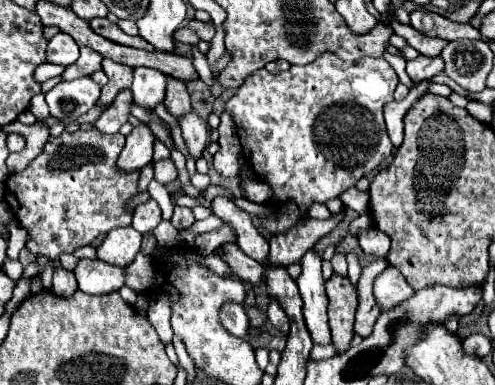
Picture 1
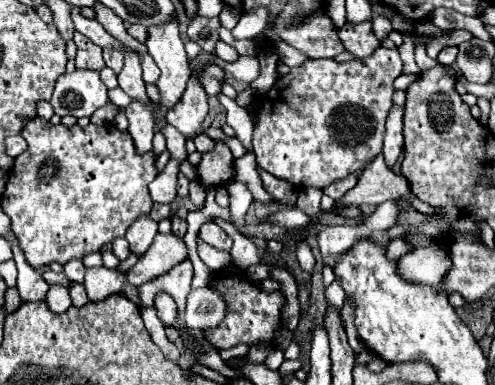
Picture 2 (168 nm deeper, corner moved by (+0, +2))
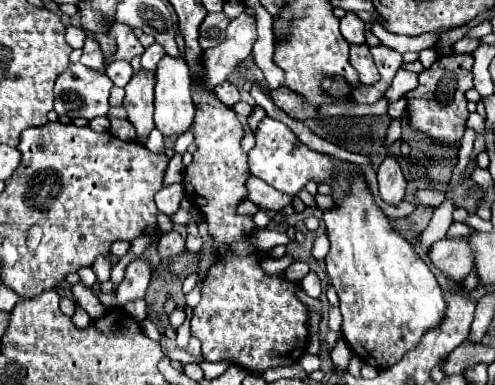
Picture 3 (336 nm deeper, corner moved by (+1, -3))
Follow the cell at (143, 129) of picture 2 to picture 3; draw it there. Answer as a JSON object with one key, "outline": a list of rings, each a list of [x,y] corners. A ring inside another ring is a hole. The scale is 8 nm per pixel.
{"outline":[[[139,69],[131,81],[125,85],[125,101],[123,107],[129,113],[129,121],[137,129],[137,139],[141,143],[147,141],[153,125],[153,87],[155,87],[155,71],[147,73],[147,69]]]}

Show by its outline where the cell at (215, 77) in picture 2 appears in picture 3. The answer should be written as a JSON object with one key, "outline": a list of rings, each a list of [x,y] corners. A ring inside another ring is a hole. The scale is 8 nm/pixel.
{"outline":[[[223,81],[223,85],[217,85],[213,91],[227,107],[233,107],[237,101],[241,101],[239,91],[237,91],[237,87],[231,81]]]}

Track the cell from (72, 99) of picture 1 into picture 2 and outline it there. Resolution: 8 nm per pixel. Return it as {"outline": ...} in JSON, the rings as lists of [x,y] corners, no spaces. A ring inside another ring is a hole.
{"outline":[[[74,70],[56,80],[50,104],[58,116],[92,116],[108,100],[108,90],[96,70]]]}

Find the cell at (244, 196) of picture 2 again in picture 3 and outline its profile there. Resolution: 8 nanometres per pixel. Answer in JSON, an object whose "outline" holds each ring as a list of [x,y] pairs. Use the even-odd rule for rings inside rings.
{"outline":[[[251,177],[249,179],[249,201],[253,201],[259,209],[263,211],[281,211],[283,207],[291,205],[293,197],[287,193],[281,193],[277,189],[273,189],[271,185],[267,185],[265,181]]]}

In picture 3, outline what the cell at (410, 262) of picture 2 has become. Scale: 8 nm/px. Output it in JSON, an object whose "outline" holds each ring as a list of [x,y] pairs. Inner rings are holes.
{"outline":[[[441,239],[431,245],[431,261],[439,271],[443,271],[453,281],[463,281],[475,267],[475,257],[471,257],[471,247],[467,239]]]}

